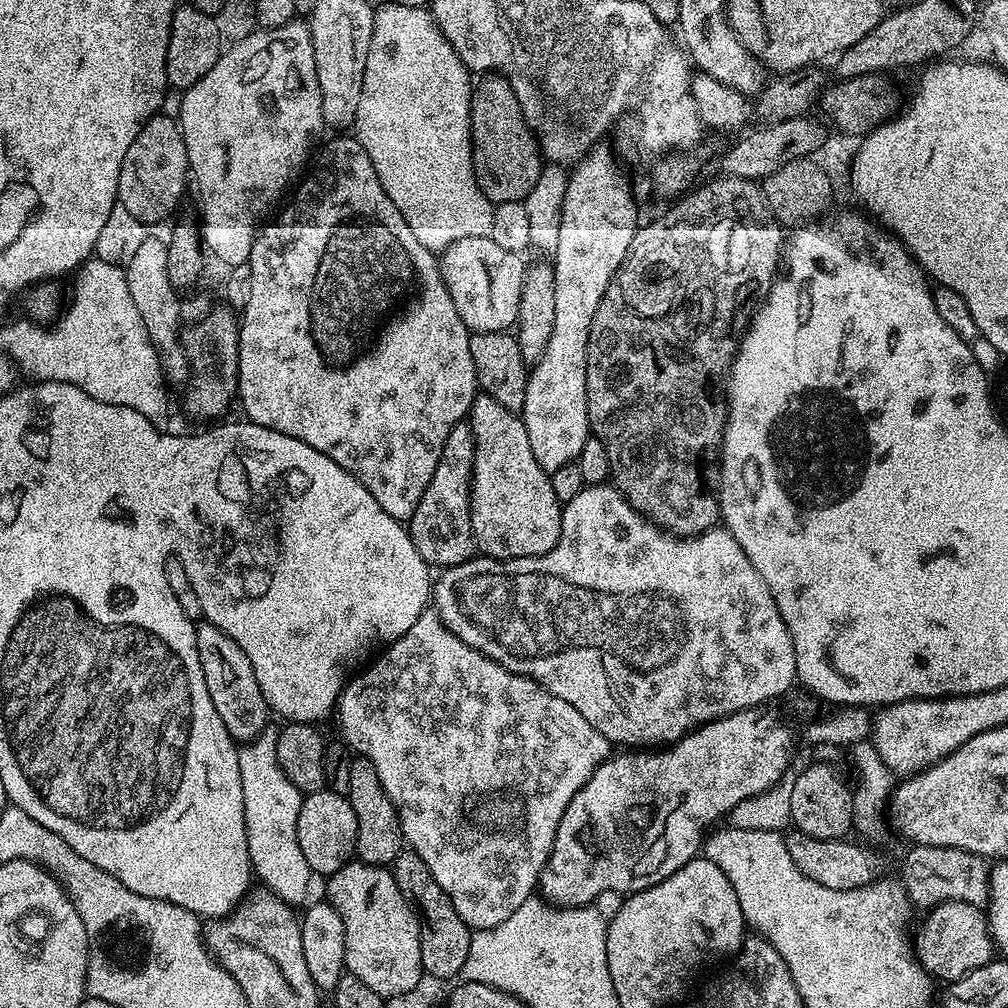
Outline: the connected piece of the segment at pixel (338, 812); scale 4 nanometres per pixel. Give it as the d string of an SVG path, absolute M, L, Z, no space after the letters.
M327 790L307 793L300 802L296 829L298 850L302 850L306 866L310 866L317 877L333 876L353 859L358 838L358 818L354 818L354 806L350 806L347 796Z

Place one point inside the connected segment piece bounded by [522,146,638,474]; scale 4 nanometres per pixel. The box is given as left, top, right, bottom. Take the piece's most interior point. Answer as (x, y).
(598, 223)

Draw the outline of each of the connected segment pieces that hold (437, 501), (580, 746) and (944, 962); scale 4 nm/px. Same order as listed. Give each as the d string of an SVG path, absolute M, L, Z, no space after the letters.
M461 422L450 430L446 446L442 446L442 458L434 469L434 478L422 494L422 502L414 510L406 527L418 554L429 566L443 570L453 568L473 559L478 549L470 522L470 498L472 497L472 467L474 466L474 434L472 425Z
M435 610L424 611L418 622L406 630L406 634L385 647L363 671L348 680L336 703L334 720L340 723L339 735L353 753L374 762L374 770L378 770L378 782L382 782L390 802L396 808L405 845L416 852L422 862L426 862L430 874L434 874L434 882L438 882L438 886L446 890L450 902L454 902L458 918L462 918L462 922L466 922L473 930L493 928L506 922L506 918L510 918L510 914L514 914L522 902L533 899L542 870L552 853L558 822L562 822L562 814L566 814L566 806L570 806L574 794L586 786L594 770L598 770L601 762L610 755L610 745L605 736L598 734L598 730L594 730L594 726L590 726L590 722L586 722L586 718L582 718L582 714L574 710L570 702L562 702L562 698L550 694L538 682L514 674L498 662L486 658L486 654L466 646L462 638L455 636L440 621Z
M951 900L937 904L925 916L928 917L920 928L920 937L917 940L915 937L914 944L918 949L920 964L937 981L961 980L970 974L970 970L978 970L978 966L986 966L994 959L992 932L988 928L988 918L983 907Z

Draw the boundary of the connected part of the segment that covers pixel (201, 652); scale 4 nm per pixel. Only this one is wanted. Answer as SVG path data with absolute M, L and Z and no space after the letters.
M205 619L196 624L196 645L198 662L202 662L202 678L206 678L206 690L210 690L210 702L214 702L218 718L222 718L222 726L226 726L234 741L256 740L269 727L270 709L254 676L254 666L250 664L245 651L230 635Z

